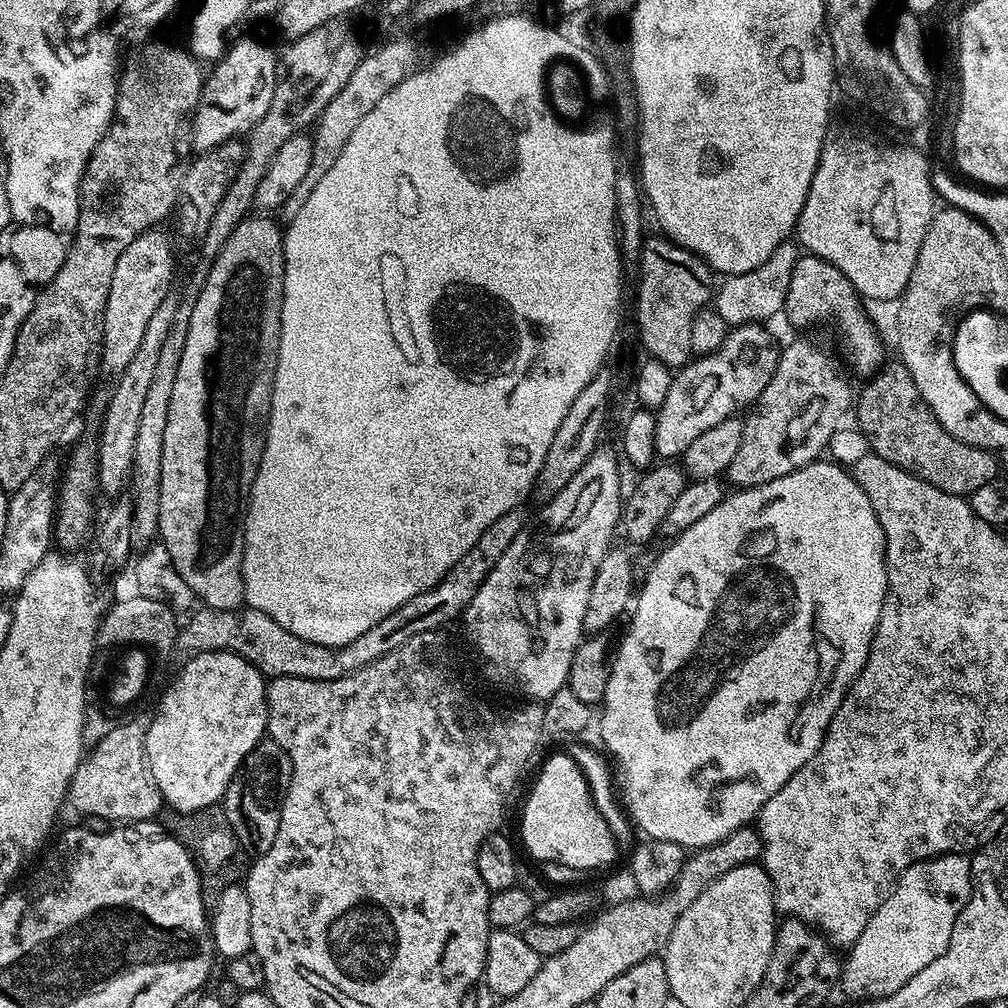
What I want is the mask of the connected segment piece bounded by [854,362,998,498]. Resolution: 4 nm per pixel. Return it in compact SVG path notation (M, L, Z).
M885 363L865 384L868 385L861 392L859 389L854 400L855 423L875 455L886 458L886 462L914 474L946 494L965 498L997 479L997 457L987 448L976 448L954 438L954 434L938 422L930 406L926 406L904 364Z

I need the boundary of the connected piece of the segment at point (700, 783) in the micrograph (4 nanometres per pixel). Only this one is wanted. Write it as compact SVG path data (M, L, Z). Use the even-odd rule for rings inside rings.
M813 462L782 478L774 478L774 482L725 495L724 501L714 506L706 518L698 518L694 526L675 537L669 543L672 545L657 558L648 577L645 580L643 577L642 587L634 600L628 633L620 649L617 652L615 649L610 664L599 711L600 740L608 747L606 752L609 757L617 756L616 762L614 760L614 780L623 807L635 827L640 832L644 831L645 837L669 840L686 850L695 850L709 848L734 830L745 827L751 816L753 819L754 809L758 810L767 800L774 798L774 794L778 794L778 790L782 790L782 786L786 786L793 774L820 748L828 723L866 662L888 593L884 531L874 514L874 506L870 506L870 498L862 486L858 486L851 471L835 462L824 463Z

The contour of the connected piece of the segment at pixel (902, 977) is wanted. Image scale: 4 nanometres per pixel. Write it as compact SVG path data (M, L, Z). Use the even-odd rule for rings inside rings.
M967 855L933 856L907 868L847 953L839 991L857 998L888 996L898 991L918 970L944 953L954 922L971 893L972 866Z

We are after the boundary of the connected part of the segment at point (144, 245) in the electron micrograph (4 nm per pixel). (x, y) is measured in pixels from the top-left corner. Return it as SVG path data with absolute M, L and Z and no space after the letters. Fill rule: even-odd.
M159 227L149 228L148 231L136 236L126 250L118 258L118 266L114 266L114 278L110 278L110 294L106 298L104 311L104 342L100 346L99 375L115 378L123 374L126 366L130 366L134 354L138 354L138 346L142 346L142 337L146 334L146 326L154 310L162 306L162 302L170 295L168 288L172 284L172 240L166 233L160 232Z

